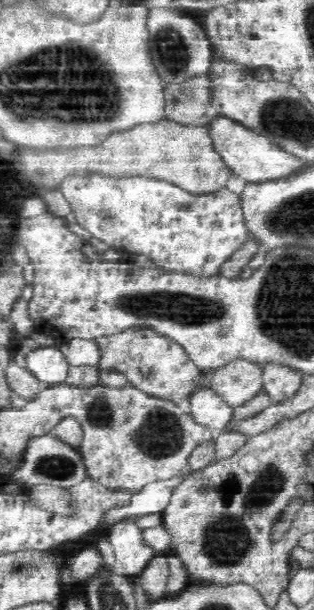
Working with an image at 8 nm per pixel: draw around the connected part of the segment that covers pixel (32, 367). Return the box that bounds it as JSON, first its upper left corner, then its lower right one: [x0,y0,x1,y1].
[25,342,70,386]

